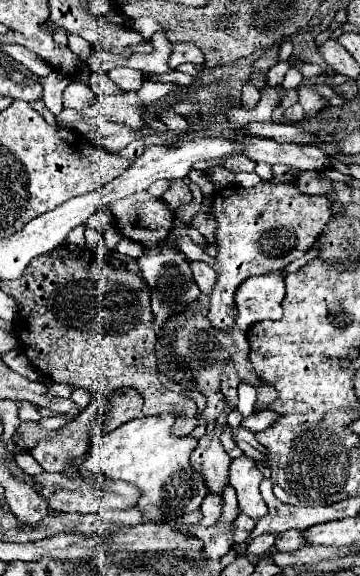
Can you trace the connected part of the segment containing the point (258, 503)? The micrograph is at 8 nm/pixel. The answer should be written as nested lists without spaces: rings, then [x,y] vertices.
[[[241,454],[231,462],[229,468],[229,484],[237,490],[239,510],[255,520],[267,514],[267,504],[261,498],[259,484],[263,480],[263,472],[257,468],[255,460],[247,454]]]

